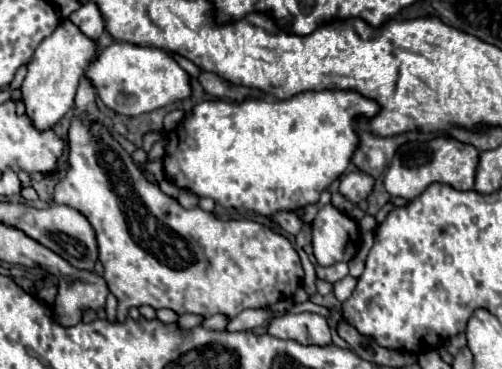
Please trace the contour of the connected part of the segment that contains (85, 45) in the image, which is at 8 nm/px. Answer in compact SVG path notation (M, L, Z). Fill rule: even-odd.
M60 21L58 29L36 49L32 61L28 63L28 75L22 83L22 101L26 105L26 115L34 121L38 129L56 127L68 109L74 107L74 95L78 81L84 75L90 59L96 53L96 41L86 37L72 21Z

